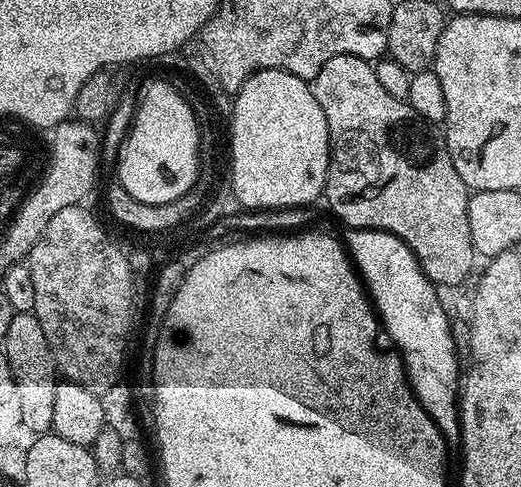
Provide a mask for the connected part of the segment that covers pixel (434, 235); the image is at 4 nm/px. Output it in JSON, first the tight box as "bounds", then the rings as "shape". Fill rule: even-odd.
{"bounds":[311,55,475,288],"shape":[[[354,55],[331,57],[331,61],[327,61],[327,65],[323,65],[323,69],[319,69],[317,76],[311,80],[311,86],[315,93],[315,101],[319,101],[319,109],[323,109],[323,117],[327,117],[329,172],[325,182],[324,198],[329,199],[330,209],[346,223],[346,228],[362,227],[372,231],[386,231],[395,237],[399,237],[411,249],[411,253],[419,261],[426,277],[438,288],[459,286],[472,273],[473,259],[475,260],[475,252],[471,245],[471,225],[467,225],[467,205],[471,192],[463,181],[463,177],[459,177],[459,172],[455,169],[449,151],[445,147],[444,138],[438,132],[437,135],[433,132],[436,130],[426,123],[423,117],[419,117],[419,113],[415,113],[415,109],[411,109],[409,102],[399,97],[391,97],[391,93],[387,93],[387,89],[383,89],[379,77],[375,77],[375,66],[370,60],[360,59]]]}

